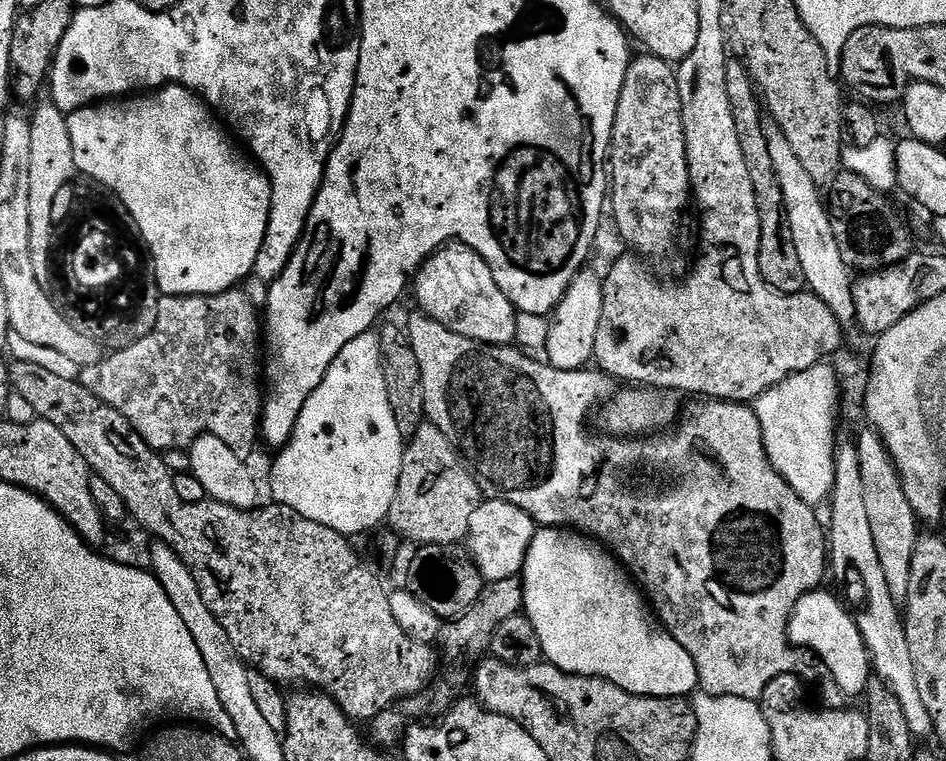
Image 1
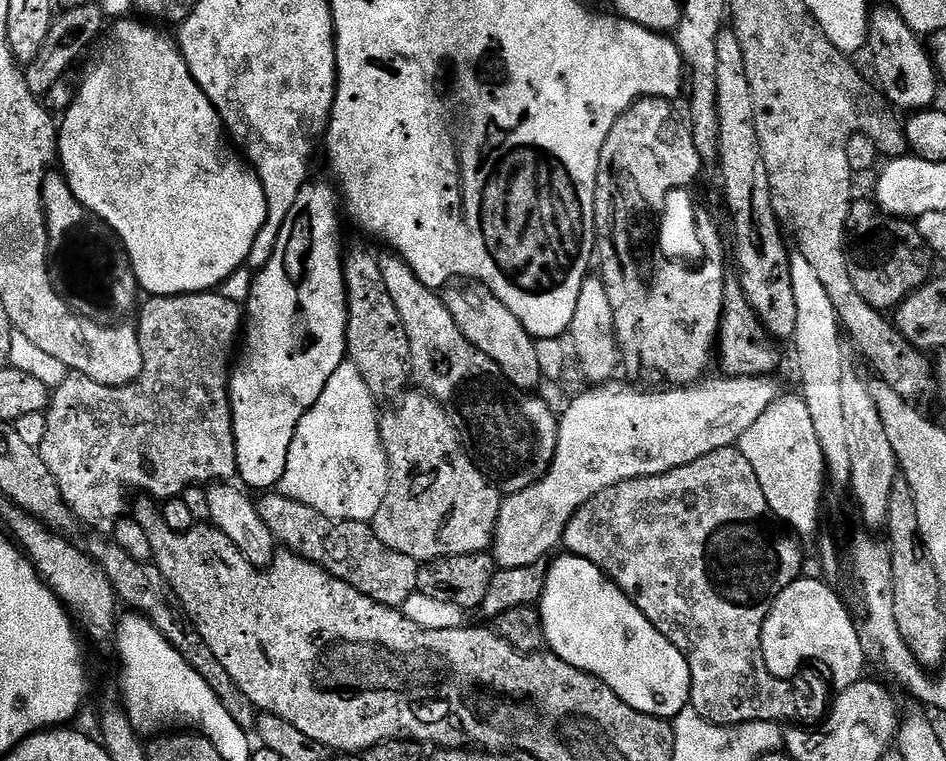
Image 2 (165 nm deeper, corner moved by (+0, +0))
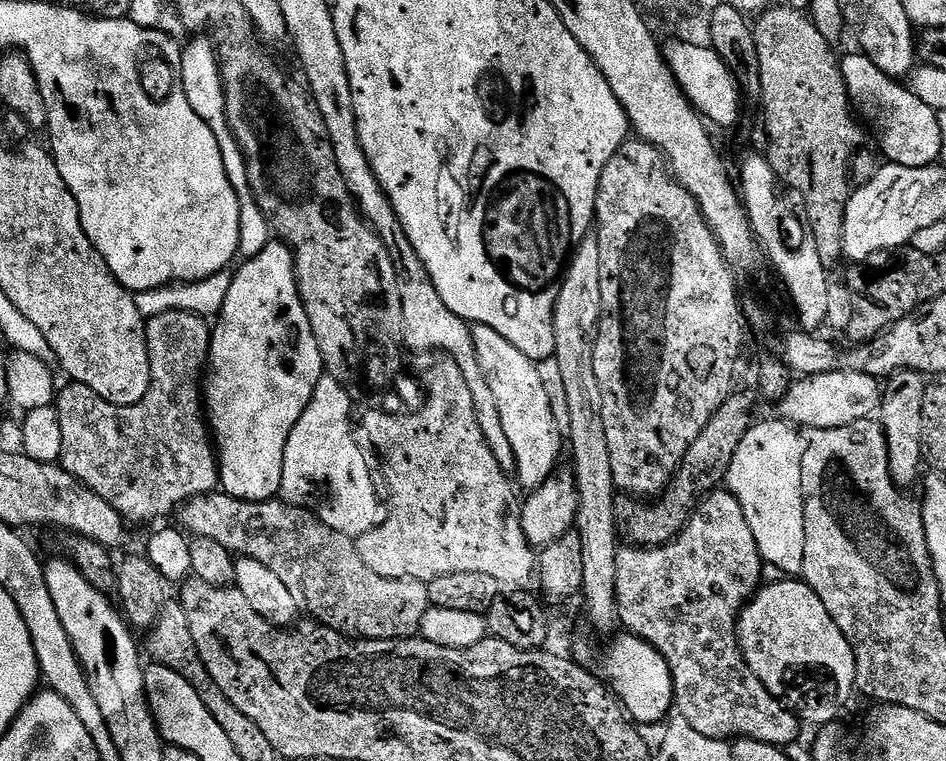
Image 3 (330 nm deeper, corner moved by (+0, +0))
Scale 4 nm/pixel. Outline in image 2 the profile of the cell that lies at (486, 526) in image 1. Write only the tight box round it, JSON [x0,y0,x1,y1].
[494,376,778,568]

